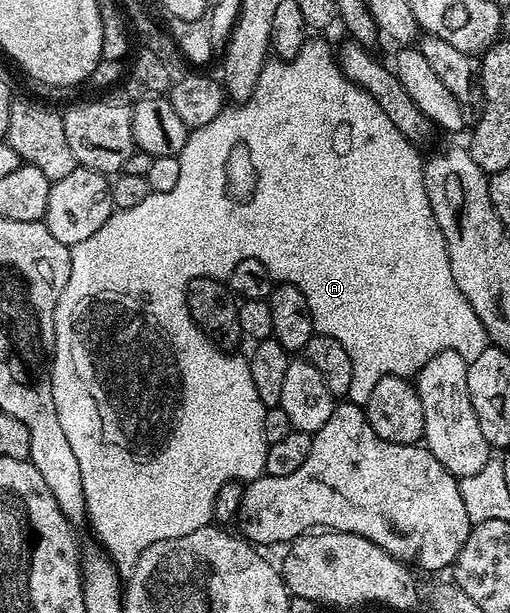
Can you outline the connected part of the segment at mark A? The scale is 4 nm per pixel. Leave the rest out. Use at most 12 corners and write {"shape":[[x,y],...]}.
{"shape":[[333,46],[71,246],[54,407],[121,574],[265,476],[188,310],[258,259],[361,407],[488,332]]}

